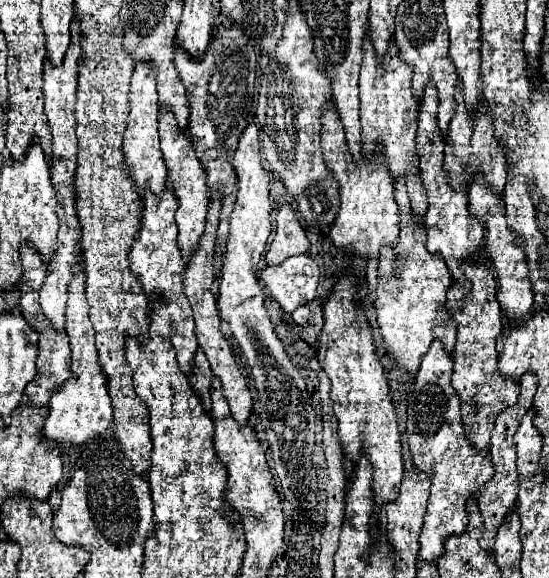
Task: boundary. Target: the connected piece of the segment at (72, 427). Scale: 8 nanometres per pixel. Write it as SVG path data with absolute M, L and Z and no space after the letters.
M77 257L73 263L73 279L69 281L69 299L67 299L67 323L65 331L71 343L71 379L61 385L49 401L49 417L45 421L45 437L57 445L81 445L95 437L95 433L105 433L113 419L111 397L107 391L107 377L97 361L95 351L95 331L89 321L89 305L85 299L85 265L83 257Z

